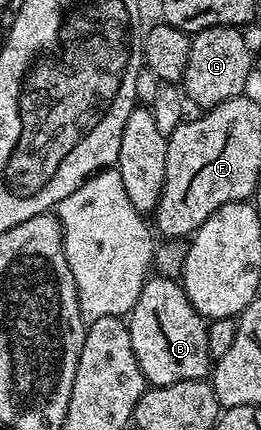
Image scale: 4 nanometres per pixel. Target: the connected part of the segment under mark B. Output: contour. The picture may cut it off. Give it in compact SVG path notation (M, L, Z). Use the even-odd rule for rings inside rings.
M147 278L136 305L130 310L128 326L132 341L132 353L136 353L136 361L149 386L176 385L176 381L206 379L211 374L212 360L208 353L207 320L203 319L202 314L190 304L186 291L178 279Z

